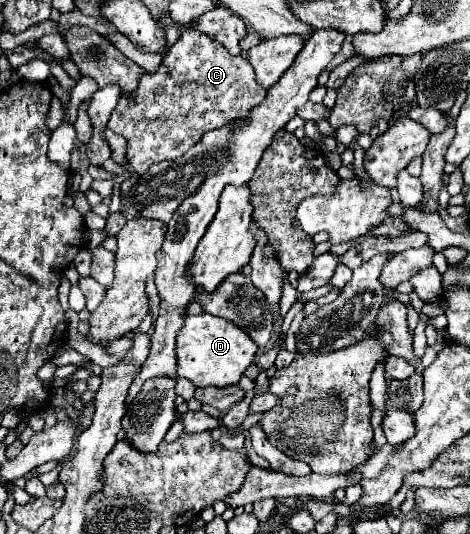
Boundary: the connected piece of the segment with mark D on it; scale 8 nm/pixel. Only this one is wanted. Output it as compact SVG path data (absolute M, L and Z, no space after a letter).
M202 313L196 317L186 317L186 323L176 337L176 351L180 377L190 379L196 387L228 387L236 385L242 373L252 365L258 345L236 323L210 313Z

